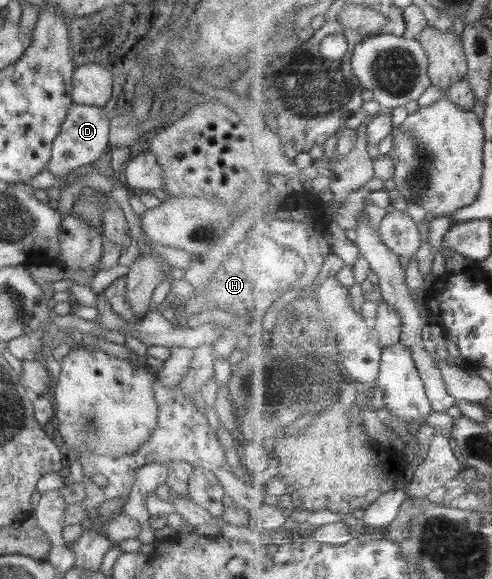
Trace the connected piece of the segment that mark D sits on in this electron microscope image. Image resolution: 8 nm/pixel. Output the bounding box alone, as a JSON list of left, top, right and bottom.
[46,103,110,179]

